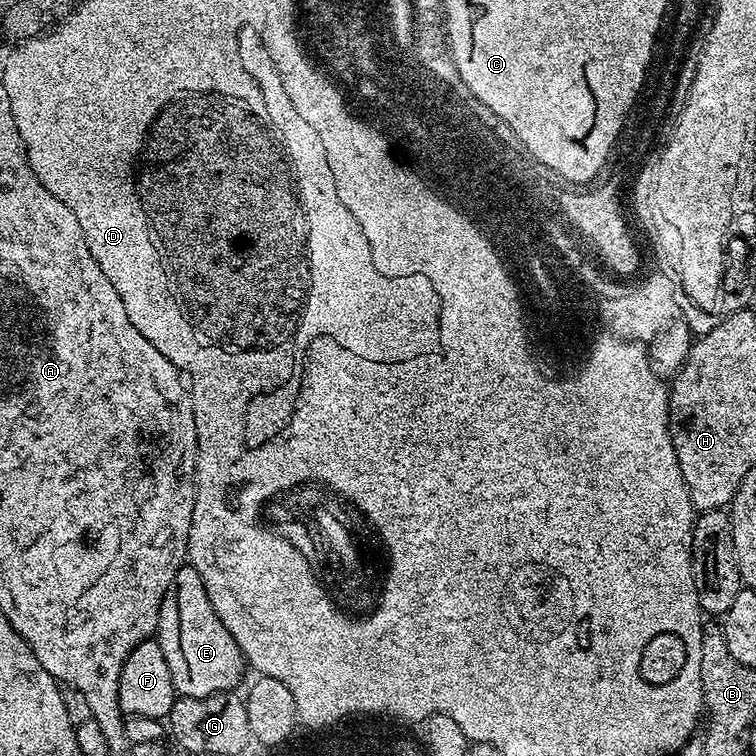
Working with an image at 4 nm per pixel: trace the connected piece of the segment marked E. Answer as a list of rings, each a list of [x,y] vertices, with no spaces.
[[[185,566],[178,570],[178,574],[174,574],[174,582],[170,590],[166,590],[160,607],[160,621],[156,627],[156,636],[162,646],[162,654],[166,654],[166,666],[170,666],[170,678],[180,696],[202,698],[215,692],[239,689],[240,679],[243,678],[244,672],[246,673],[244,655],[238,642],[234,642],[234,634],[230,634],[230,630],[222,626],[218,614],[214,614],[214,606],[210,606],[206,586],[202,586],[202,578],[198,570]]]

